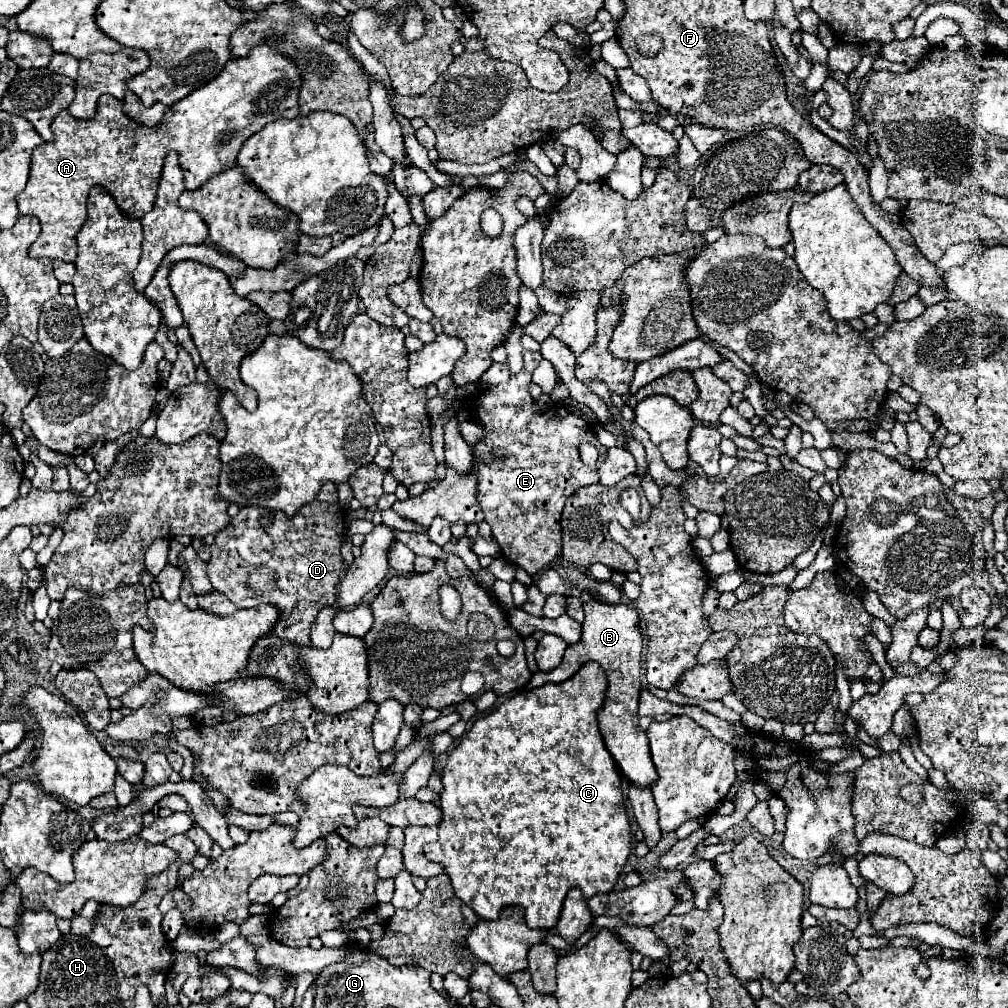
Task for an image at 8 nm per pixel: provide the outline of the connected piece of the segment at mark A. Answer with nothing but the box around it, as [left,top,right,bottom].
[17,44,301,262]

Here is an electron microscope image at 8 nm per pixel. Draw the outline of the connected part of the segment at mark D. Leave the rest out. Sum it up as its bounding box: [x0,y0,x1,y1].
[209,482,345,646]

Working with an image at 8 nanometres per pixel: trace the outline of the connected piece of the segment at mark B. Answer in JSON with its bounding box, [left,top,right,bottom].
[527,600,655,774]

